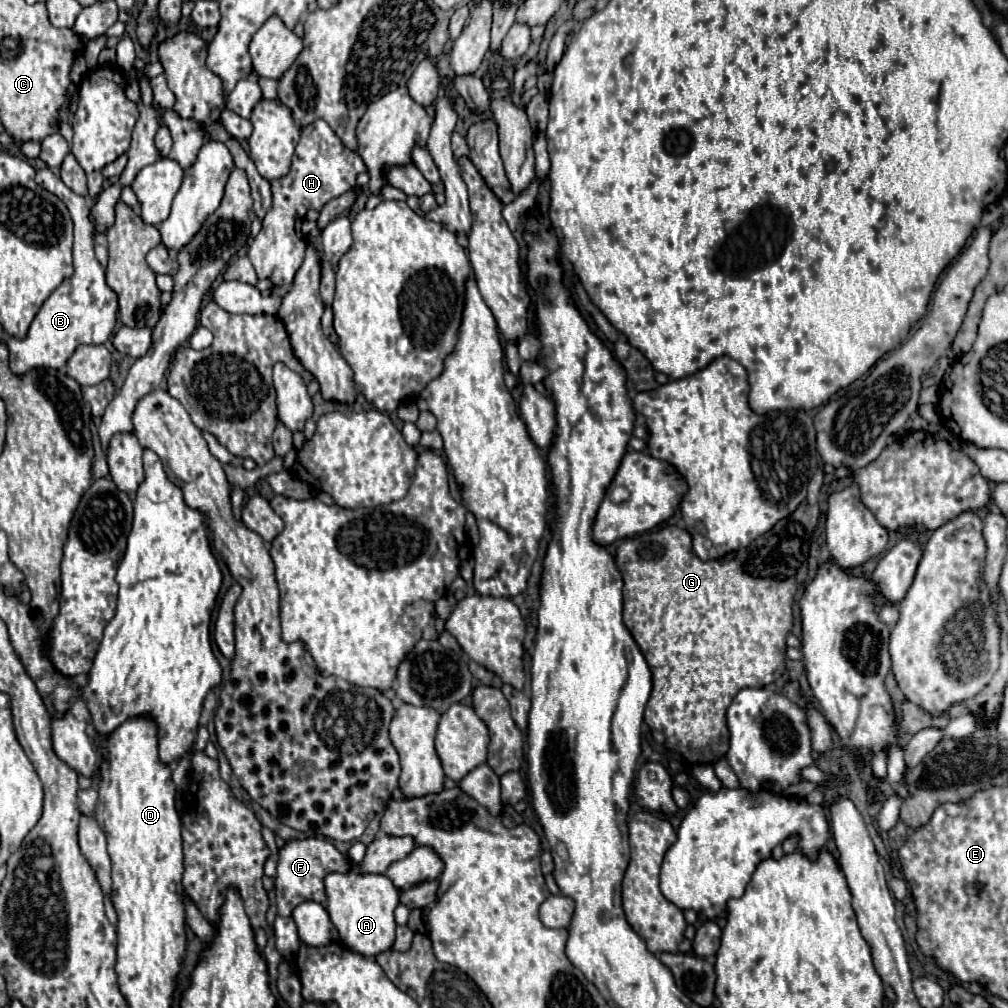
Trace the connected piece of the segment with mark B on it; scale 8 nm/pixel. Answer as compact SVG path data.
M49 168L37 170L35 182L61 198L69 208L69 214L75 224L75 240L73 240L73 260L75 274L63 280L55 292L45 300L41 310L37 312L31 328L23 340L9 338L9 362L15 374L25 374L31 368L61 368L71 358L79 344L105 344L105 340L113 334L117 322L117 294L105 282L105 270L97 262L93 254L95 236L93 236L93 218L89 218L89 206L83 196L71 192L63 180L53 174Z

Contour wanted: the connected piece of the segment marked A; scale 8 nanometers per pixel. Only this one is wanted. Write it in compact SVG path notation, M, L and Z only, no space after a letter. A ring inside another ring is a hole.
M351 870L347 874L329 874L325 878L327 890L327 912L339 938L357 954L371 958L393 948L395 918L393 912L399 904L399 890L383 874L361 874Z

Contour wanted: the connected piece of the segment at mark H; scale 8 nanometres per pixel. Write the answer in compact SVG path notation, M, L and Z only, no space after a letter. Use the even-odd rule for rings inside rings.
M317 120L301 130L301 140L295 146L293 164L287 176L271 182L273 204L263 218L263 228L255 236L253 246L247 256L257 270L259 278L269 278L275 286L291 286L295 272L299 270L307 238L301 234L301 224L309 208L323 208L329 200L349 192L357 184L357 176L365 172L365 162L361 156L337 138L325 120Z

